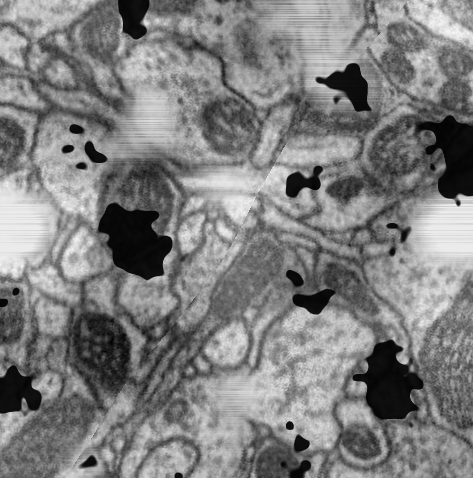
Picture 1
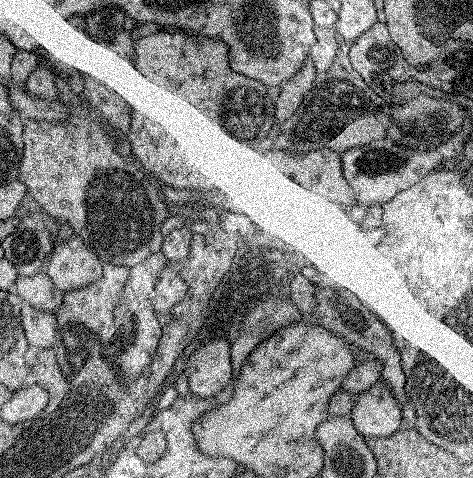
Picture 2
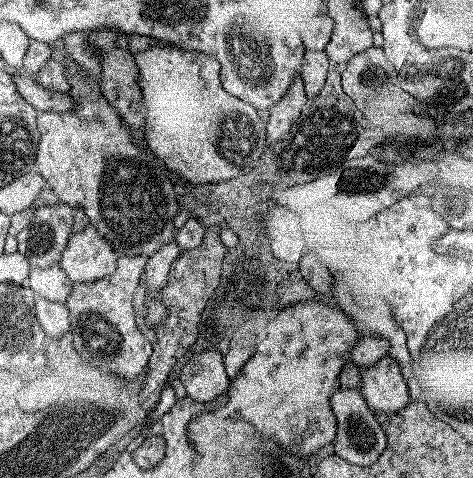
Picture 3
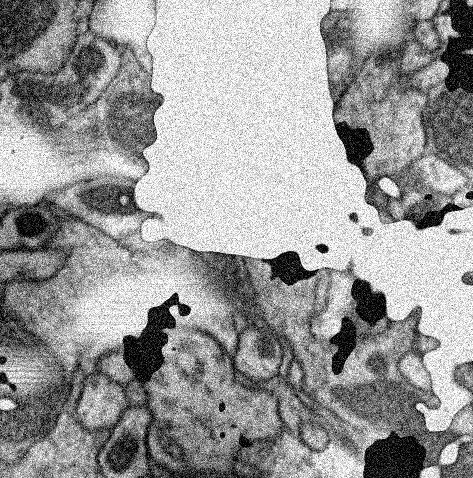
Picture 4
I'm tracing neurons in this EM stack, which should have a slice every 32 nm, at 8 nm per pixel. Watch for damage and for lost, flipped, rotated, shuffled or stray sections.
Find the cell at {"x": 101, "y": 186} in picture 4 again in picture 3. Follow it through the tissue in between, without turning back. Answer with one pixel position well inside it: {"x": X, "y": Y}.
{"x": 362, "y": 188}

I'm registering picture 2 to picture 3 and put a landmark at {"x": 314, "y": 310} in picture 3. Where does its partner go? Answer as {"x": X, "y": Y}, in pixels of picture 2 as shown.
{"x": 303, "y": 335}

